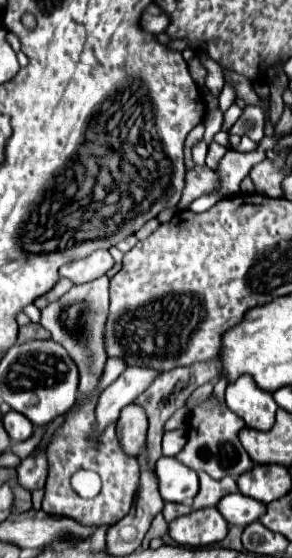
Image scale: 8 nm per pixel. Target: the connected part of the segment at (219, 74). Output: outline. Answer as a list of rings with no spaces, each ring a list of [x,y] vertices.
[[[199,55],[199,59],[203,61],[203,65],[207,67],[207,81],[205,81],[205,87],[211,95],[219,95],[223,85],[225,85],[225,79],[223,79],[223,69],[219,67],[219,63],[211,63],[211,59],[205,59],[205,55]]]

